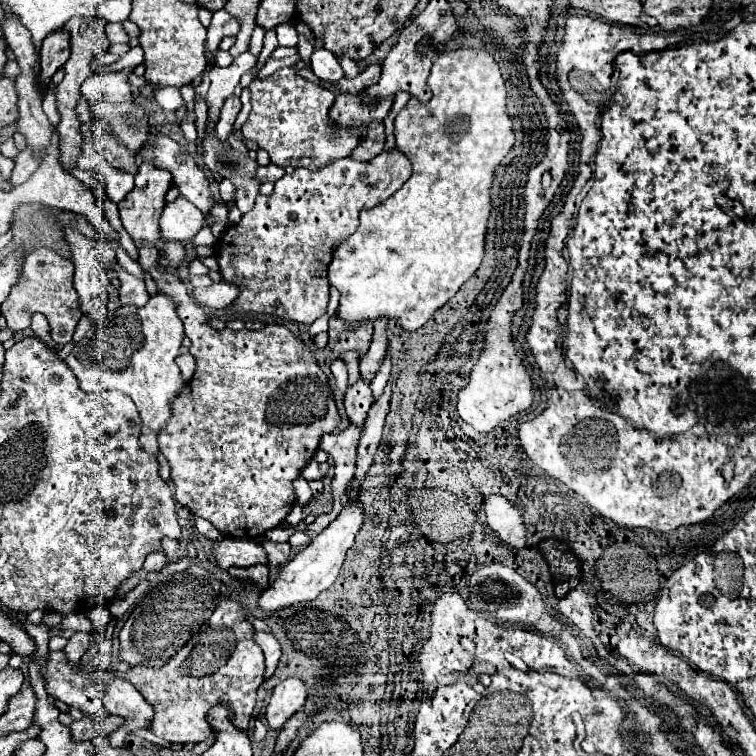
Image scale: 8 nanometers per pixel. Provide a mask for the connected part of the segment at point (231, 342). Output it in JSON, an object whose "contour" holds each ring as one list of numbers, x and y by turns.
{"contour":[[139,245,139,265,149,271,153,275,153,279,157,281,157,287,161,293,165,293,167,297,171,297,177,305,177,313,185,325,185,335,191,339,191,355,197,359,197,369,195,375,191,377,191,381,185,383,185,389,181,389,179,397,173,399,173,413,169,417,169,421,159,429,159,449,161,453,169,459,171,465,171,483,175,485,175,499,187,507,189,511,193,511,193,515,199,515,207,521,211,521,225,537,235,537,235,539,259,539,263,537,265,531,279,527,279,523,287,517,287,513,291,511,293,503,295,503,295,489,293,489,293,481,301,475,301,469,311,461,311,457,315,455,319,441,325,433,331,433,339,427,341,423,341,415,337,411,337,403,333,397,333,391,329,387,327,375,321,371,321,367,317,365,313,351,303,343,303,339,299,339,297,335,293,335,285,325,265,325,259,331,249,331,249,329,241,329,241,331,231,331,231,329,223,329,217,331,213,327,209,327,209,317,205,315,205,311,197,305,197,301,187,293,185,285,171,273,161,273,155,265,159,261,159,253,155,245]]}

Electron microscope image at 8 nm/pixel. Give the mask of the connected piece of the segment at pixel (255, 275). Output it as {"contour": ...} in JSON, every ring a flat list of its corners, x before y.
{"contour":[[393,149,391,153,381,153,371,161,353,161,341,159,331,165,309,171,295,169,295,173,275,181,271,195,259,195,255,207,243,215,239,225,233,225,225,231,217,245,217,261,223,277,241,289,241,295,235,299,231,309,243,313,277,313,279,317,311,325,317,317,325,315,329,303,329,281,327,267,333,259,337,247,359,227,359,213,371,209,391,197,407,179,411,177,409,159]]}

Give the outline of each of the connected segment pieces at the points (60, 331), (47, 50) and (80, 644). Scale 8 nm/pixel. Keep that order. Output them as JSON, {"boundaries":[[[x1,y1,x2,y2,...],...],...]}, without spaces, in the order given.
{"boundaries":[[[35,249,25,257,23,275,21,283,13,287,9,299,1,305,1,315,7,319,7,327,15,331,29,329,31,315,43,313,51,325,53,341,57,345,67,345,83,315,73,289,73,263,53,249]],[[59,29,45,37,43,49,41,49,41,89,47,87,53,73,65,65,69,59,71,47,69,47,69,31]],[[76,632,64,648,67,658,72,663,78,662,81,657,95,644,91,633]]]}

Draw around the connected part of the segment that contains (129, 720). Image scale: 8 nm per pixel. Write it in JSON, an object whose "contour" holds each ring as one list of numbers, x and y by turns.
{"contour":[[115,677,105,691,105,707,111,715,119,715,125,719,125,725,113,733,109,739,113,747,121,747,125,737,137,729,151,729,153,723,153,707,141,697,141,693,129,683]]}

